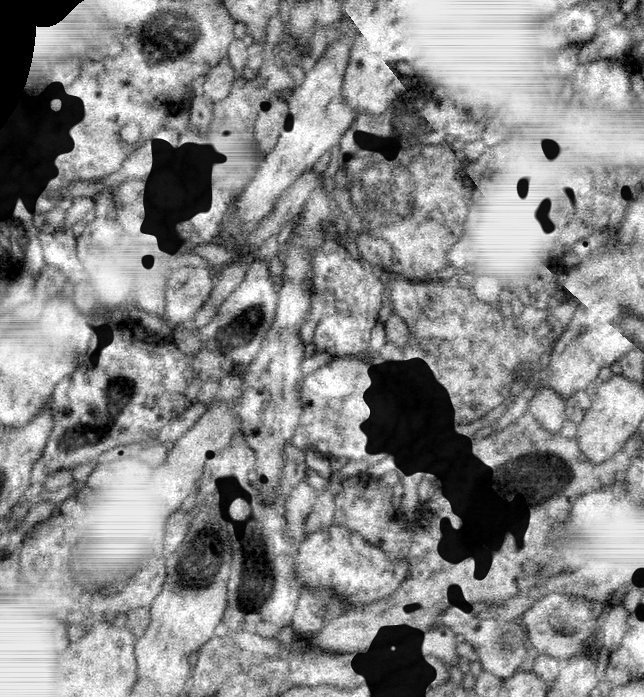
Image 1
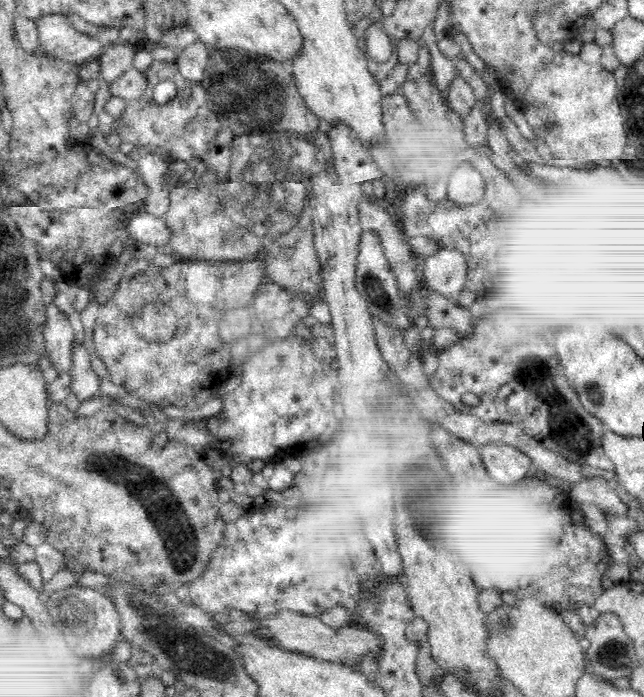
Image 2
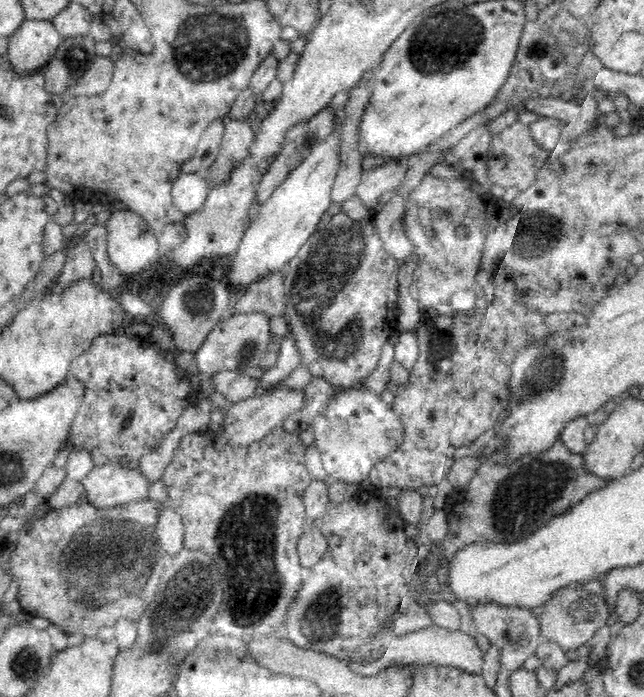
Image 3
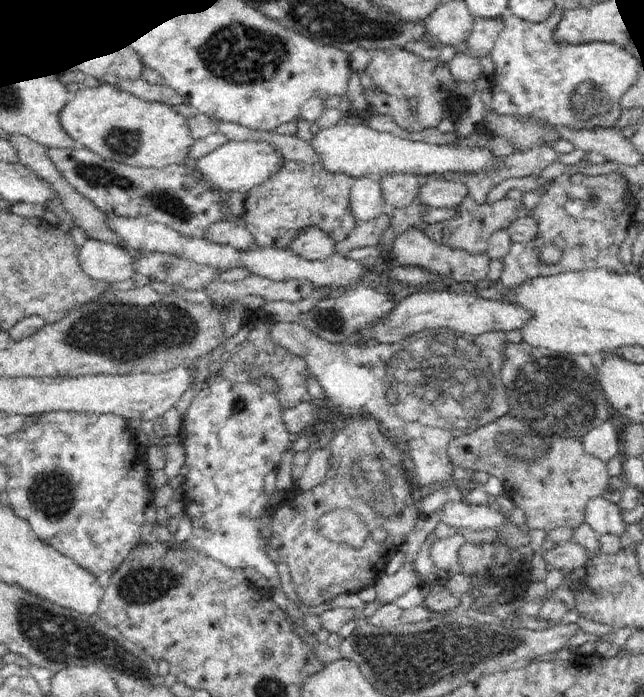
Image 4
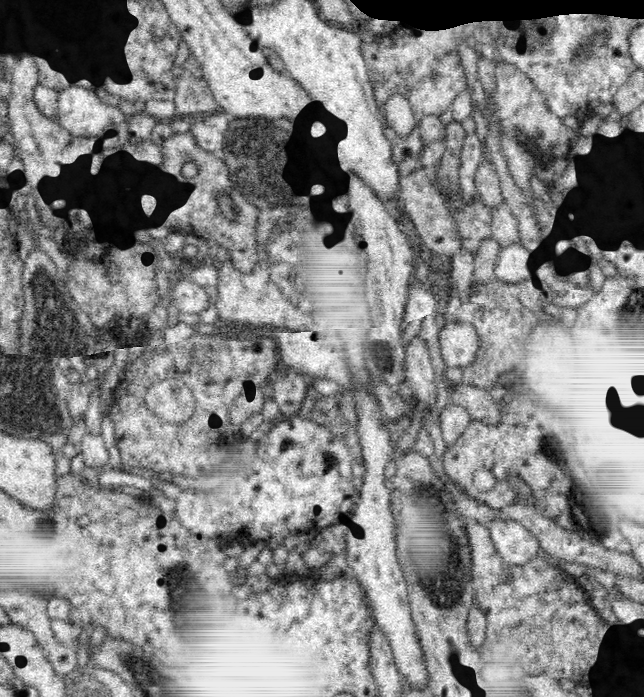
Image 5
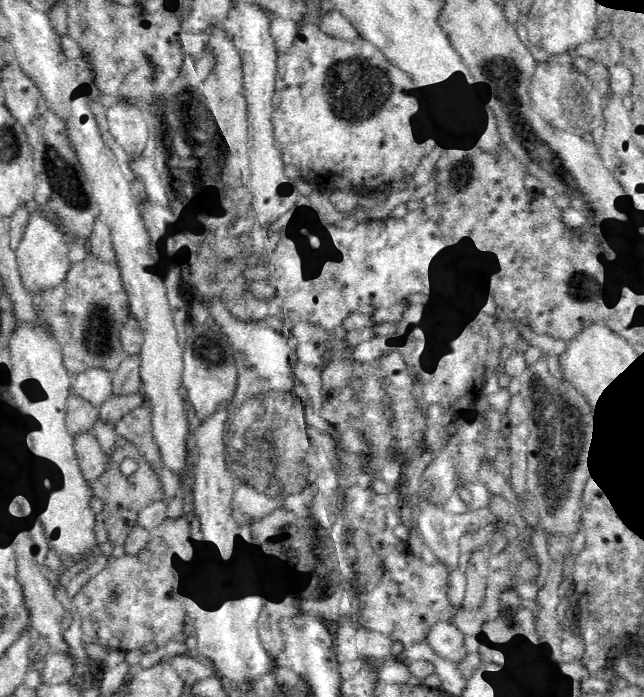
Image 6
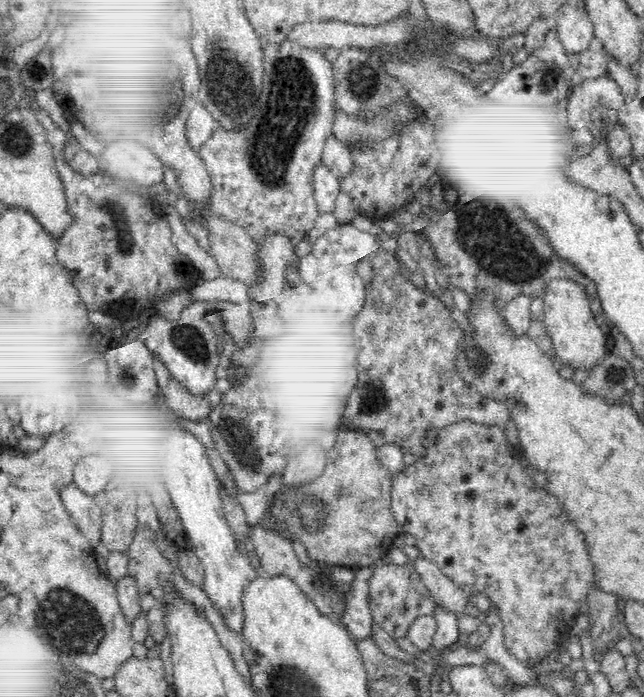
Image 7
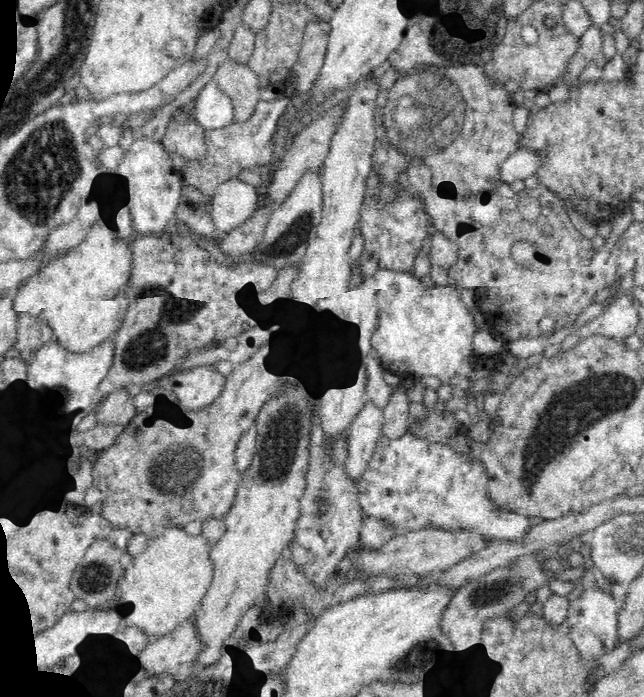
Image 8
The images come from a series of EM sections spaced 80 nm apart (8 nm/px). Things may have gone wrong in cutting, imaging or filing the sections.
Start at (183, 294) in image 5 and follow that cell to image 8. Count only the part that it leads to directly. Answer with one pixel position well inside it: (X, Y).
(521, 165)

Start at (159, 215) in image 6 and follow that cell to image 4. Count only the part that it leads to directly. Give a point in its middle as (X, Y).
(290, 289)

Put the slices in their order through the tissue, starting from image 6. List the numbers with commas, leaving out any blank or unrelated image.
6, 4, 5, 2, 8, 1, 7, 3

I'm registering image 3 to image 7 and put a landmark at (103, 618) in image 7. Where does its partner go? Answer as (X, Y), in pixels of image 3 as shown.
(241, 62)

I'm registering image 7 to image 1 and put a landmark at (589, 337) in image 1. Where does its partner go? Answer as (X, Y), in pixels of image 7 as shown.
(540, 407)

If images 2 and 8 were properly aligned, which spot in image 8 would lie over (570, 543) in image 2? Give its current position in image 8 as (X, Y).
(139, 466)

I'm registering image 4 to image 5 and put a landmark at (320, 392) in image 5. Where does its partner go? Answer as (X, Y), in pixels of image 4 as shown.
(308, 387)

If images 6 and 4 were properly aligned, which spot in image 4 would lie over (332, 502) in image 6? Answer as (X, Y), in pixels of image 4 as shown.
(459, 424)

